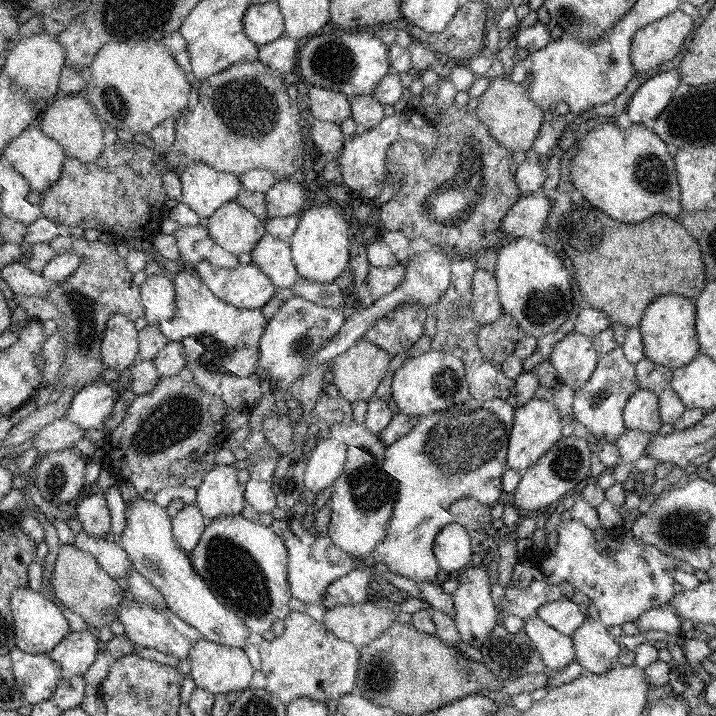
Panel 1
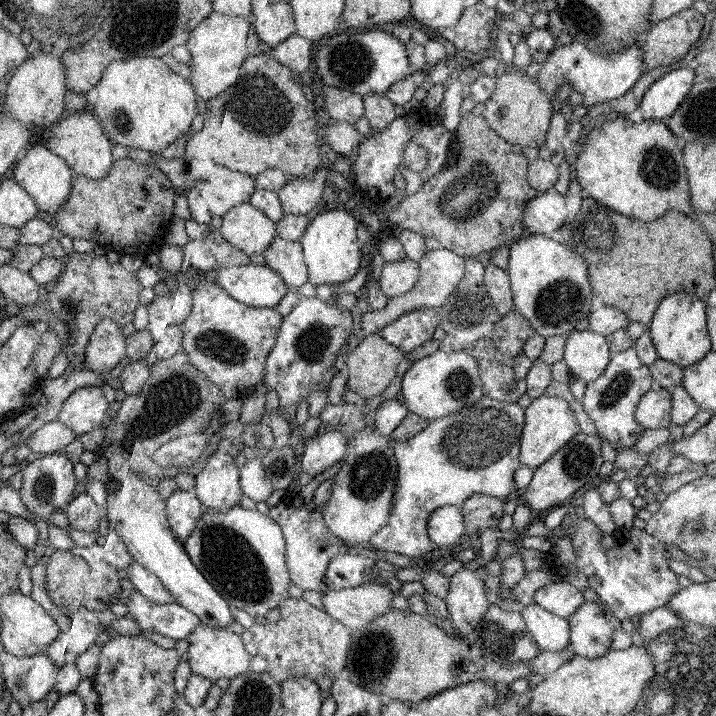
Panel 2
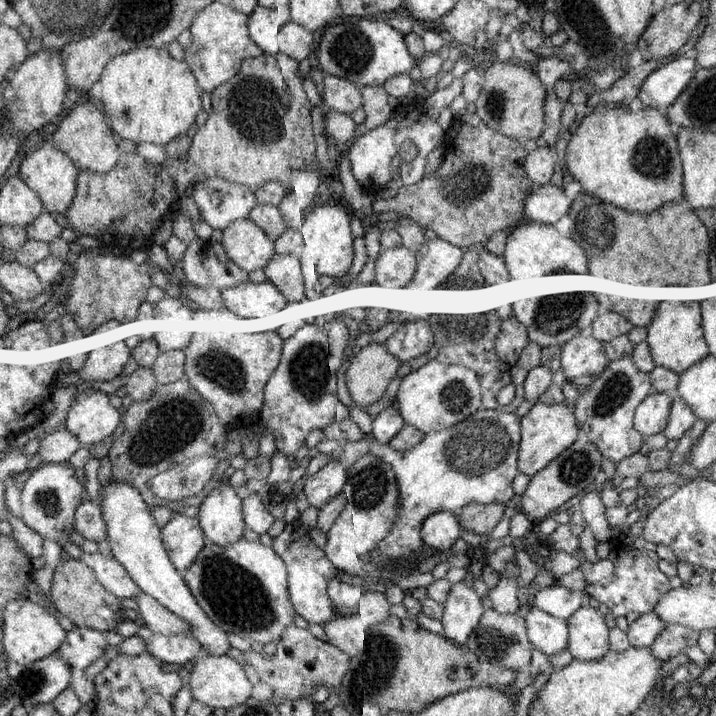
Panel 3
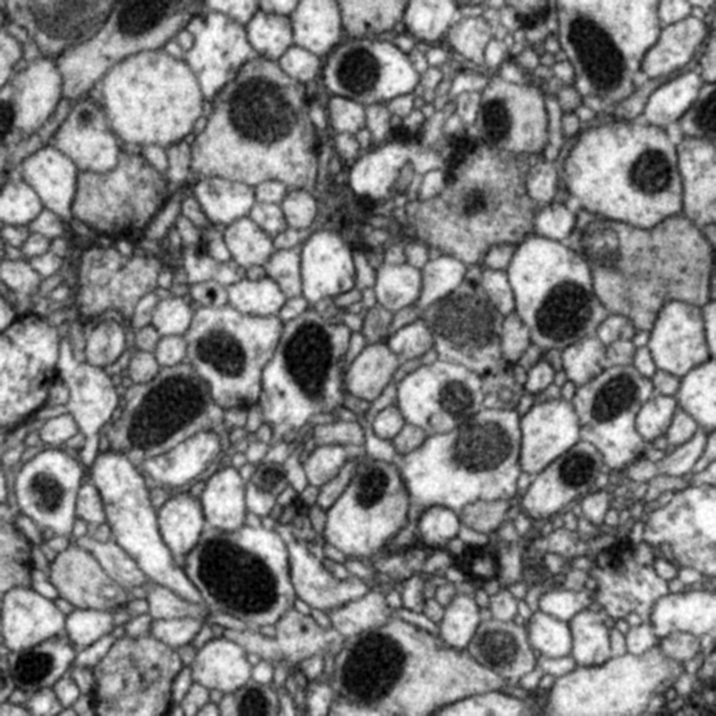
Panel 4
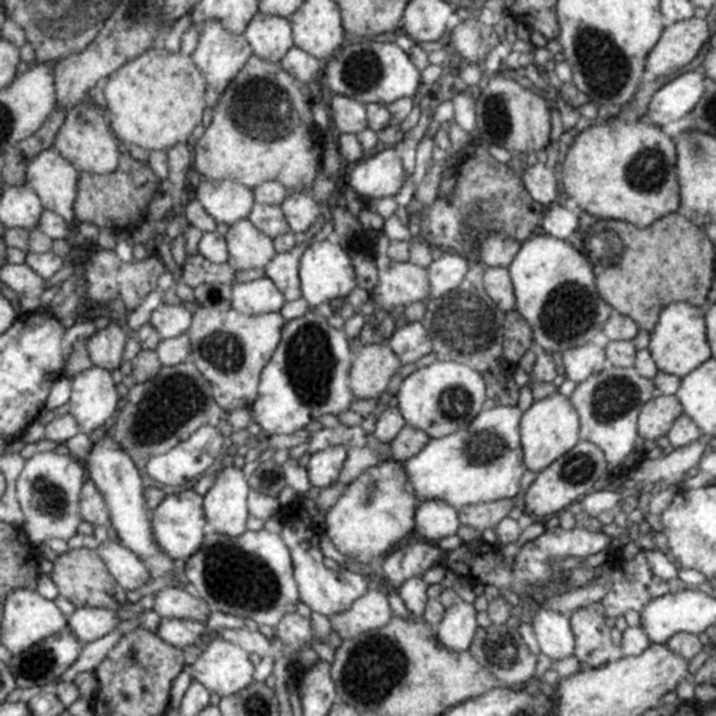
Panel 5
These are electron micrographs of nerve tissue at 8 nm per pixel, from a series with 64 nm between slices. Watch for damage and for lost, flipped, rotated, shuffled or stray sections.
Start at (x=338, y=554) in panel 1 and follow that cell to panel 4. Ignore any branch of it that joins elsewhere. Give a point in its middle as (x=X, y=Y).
(x=322, y=591)

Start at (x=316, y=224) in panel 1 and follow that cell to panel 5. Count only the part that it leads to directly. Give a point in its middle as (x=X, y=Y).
(x=326, y=272)

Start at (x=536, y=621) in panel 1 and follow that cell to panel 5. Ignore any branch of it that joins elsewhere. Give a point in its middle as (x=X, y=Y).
(x=554, y=631)

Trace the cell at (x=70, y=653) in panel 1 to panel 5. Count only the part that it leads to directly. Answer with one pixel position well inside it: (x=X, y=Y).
(x=88, y=625)

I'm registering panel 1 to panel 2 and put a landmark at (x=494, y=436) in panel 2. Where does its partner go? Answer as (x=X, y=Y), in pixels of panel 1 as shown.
(x=482, y=438)

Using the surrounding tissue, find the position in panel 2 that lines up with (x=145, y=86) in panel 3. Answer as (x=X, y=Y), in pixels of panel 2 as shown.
(x=142, y=96)

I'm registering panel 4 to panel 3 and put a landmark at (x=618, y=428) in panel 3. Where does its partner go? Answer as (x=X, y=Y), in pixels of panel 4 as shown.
(x=619, y=430)

